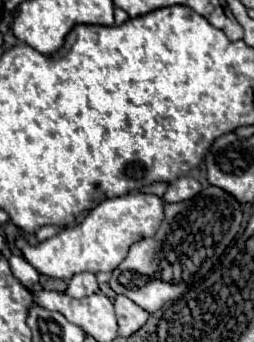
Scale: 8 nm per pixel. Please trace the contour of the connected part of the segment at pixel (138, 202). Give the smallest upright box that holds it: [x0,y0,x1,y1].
[16,192,164,280]

